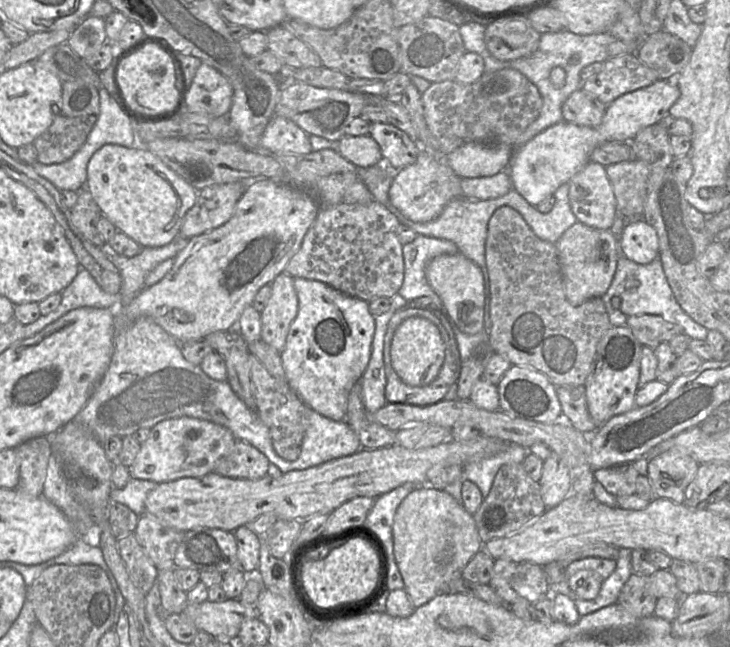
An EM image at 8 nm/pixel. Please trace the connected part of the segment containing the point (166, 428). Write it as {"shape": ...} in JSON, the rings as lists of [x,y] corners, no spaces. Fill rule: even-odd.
{"shape":[[[191,417],[163,420],[150,429],[147,440],[128,468],[131,478],[157,484],[185,477],[202,477],[212,473],[216,464],[231,450],[235,443],[232,433],[225,427]]]}

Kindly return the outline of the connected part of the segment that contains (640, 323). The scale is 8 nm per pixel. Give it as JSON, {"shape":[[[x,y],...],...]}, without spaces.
{"shape":[[[634,315],[627,317],[625,324],[641,343],[656,348],[660,343],[670,341],[674,336],[684,334],[682,328],[657,315]]]}

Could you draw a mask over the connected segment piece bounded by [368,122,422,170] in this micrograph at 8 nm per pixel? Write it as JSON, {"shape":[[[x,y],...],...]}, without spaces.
{"shape":[[[370,123],[368,135],[378,143],[382,161],[389,162],[397,170],[414,164],[422,150],[418,142],[389,123]]]}

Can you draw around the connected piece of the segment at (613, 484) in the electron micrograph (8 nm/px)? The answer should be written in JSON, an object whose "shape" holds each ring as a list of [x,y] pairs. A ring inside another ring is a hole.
{"shape":[[[621,464],[594,470],[593,476],[609,493],[620,496],[635,493],[636,480],[641,474],[631,464]]]}

